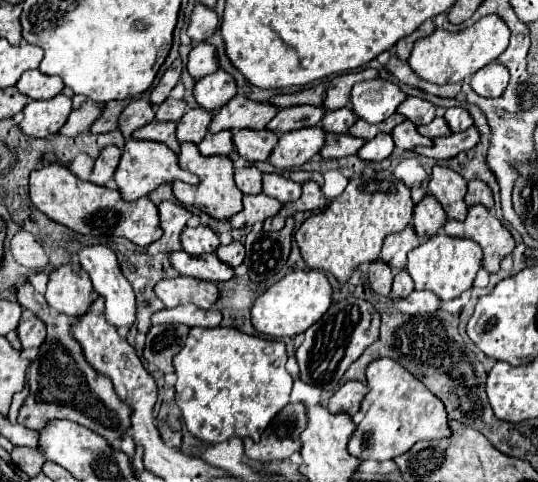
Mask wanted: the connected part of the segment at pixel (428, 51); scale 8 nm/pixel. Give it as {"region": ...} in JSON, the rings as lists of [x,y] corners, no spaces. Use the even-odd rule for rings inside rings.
{"region":[[[482,17],[472,27],[462,29],[458,33],[448,33],[442,29],[436,29],[430,37],[424,37],[418,41],[408,57],[410,69],[424,81],[446,85],[446,83],[458,83],[470,79],[476,71],[480,71],[484,65],[496,61],[508,45],[510,29],[506,29],[506,23],[498,21],[498,17]]]}

